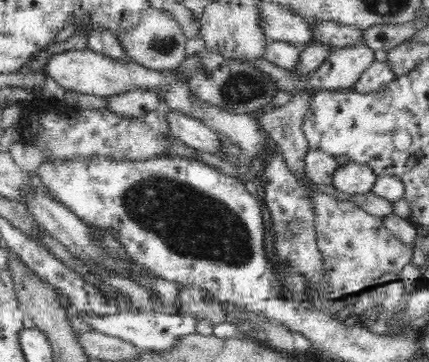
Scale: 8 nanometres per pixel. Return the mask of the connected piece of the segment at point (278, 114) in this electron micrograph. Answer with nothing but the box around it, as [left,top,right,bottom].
[257,89,318,175]

